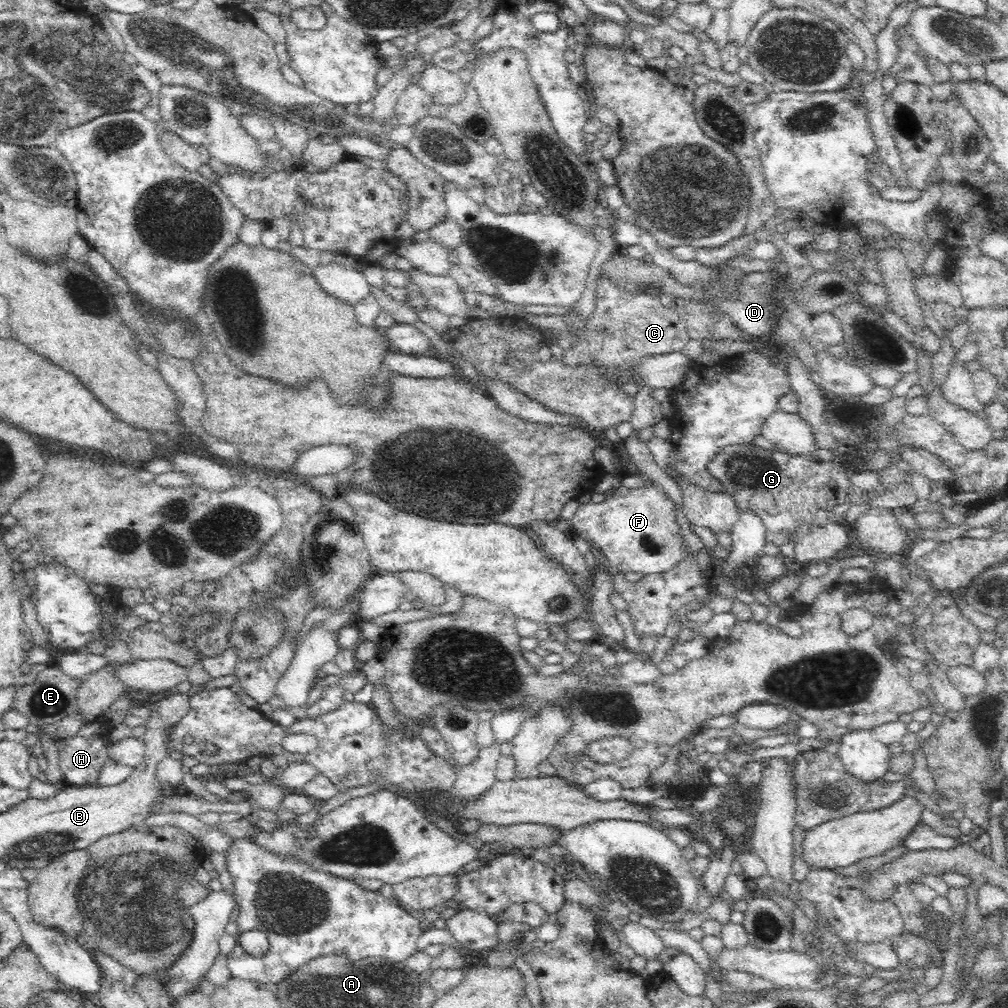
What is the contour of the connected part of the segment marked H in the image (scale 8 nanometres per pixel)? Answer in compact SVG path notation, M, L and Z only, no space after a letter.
M100 718L96 722L85 722L76 736L57 742L59 765L66 785L96 785L109 758L107 736L112 730L113 726Z

